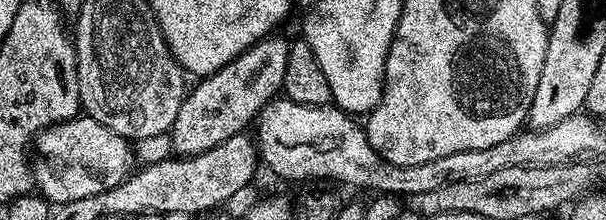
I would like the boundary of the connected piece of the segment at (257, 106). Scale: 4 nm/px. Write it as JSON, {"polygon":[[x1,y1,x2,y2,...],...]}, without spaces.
{"polygon":[[278,33,271,34,259,43,253,43,228,65,211,75,199,78,189,88,185,101,176,113,172,128,173,150,179,156,199,155,228,137,245,132,255,122,260,110,282,91,284,69,288,65,290,43,282,40]]}

